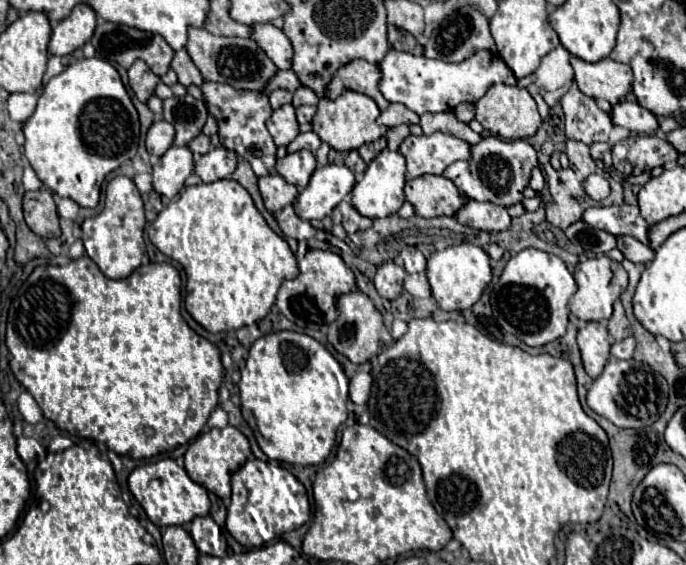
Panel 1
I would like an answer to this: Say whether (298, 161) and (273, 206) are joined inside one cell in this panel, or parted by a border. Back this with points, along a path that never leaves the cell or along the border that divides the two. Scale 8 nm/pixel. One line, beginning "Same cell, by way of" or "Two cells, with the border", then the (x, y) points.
Two cells, with the border (275, 172), (279, 173), (287, 182), (289, 182), (289, 184), (293, 184), (293, 186), (296, 186), (298, 188), (298, 191)

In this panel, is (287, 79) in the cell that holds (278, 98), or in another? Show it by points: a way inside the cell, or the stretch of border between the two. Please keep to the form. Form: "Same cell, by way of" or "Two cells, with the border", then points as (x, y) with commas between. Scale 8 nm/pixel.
Two cells, with the border (268, 95), (271, 94), (271, 92), (274, 92), (278, 89), (289, 90), (289, 92), (293, 93)

